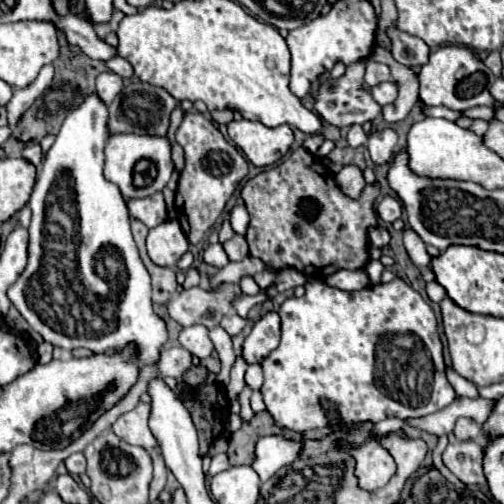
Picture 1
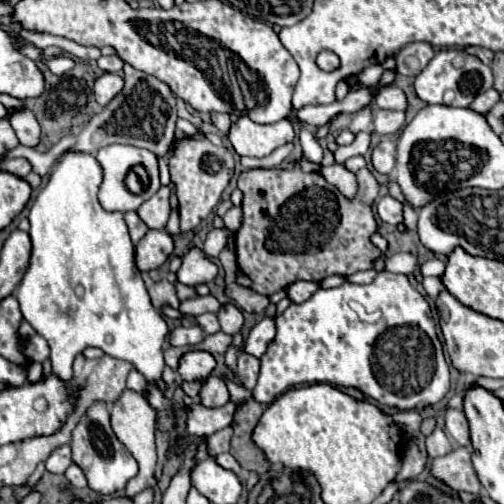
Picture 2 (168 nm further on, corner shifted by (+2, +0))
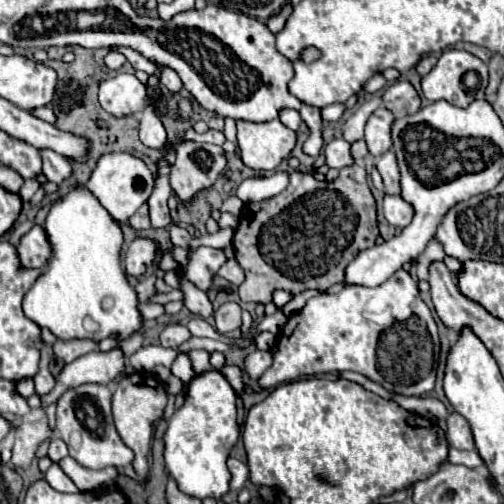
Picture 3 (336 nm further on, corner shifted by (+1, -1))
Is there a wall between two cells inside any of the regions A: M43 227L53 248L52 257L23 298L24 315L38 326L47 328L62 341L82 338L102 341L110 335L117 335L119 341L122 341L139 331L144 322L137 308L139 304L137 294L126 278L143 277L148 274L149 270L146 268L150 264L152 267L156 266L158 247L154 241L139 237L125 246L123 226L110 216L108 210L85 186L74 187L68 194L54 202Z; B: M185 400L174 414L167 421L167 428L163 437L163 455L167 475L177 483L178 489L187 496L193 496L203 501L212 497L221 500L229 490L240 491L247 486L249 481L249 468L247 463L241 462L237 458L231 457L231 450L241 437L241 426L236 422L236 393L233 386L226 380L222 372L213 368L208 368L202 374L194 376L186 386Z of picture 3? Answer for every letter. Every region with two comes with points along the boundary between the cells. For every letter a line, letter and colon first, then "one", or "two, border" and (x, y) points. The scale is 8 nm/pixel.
A: two, border (124, 245), (121, 251), (122, 266), (127, 275)
B: two, border (229, 455), (226, 465), (230, 475), (230, 489)

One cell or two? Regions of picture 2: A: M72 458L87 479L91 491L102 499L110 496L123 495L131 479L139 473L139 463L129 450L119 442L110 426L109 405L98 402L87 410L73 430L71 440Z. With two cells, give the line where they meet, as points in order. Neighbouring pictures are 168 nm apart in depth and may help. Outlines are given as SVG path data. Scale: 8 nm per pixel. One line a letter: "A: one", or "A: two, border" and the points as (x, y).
A: one

